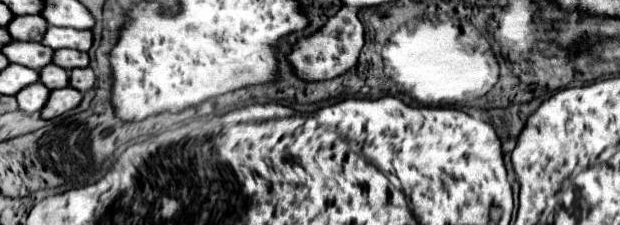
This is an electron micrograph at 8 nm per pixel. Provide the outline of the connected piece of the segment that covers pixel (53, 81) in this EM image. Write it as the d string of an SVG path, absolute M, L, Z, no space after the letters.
M51 63L49 67L43 67L39 73L41 73L41 83L47 85L51 91L69 87L69 71L67 69L61 69Z

